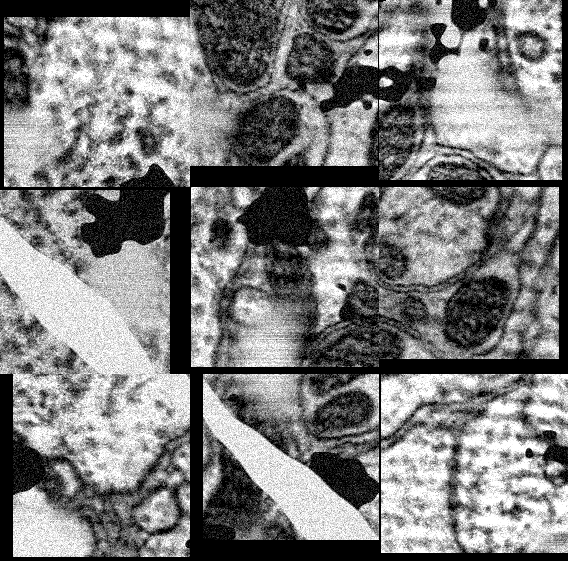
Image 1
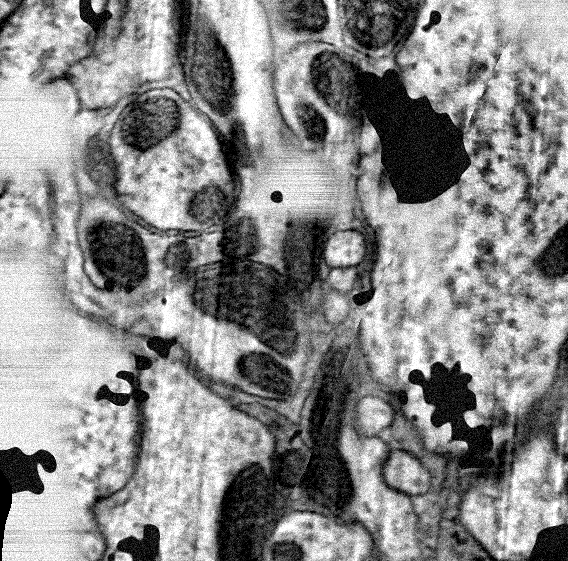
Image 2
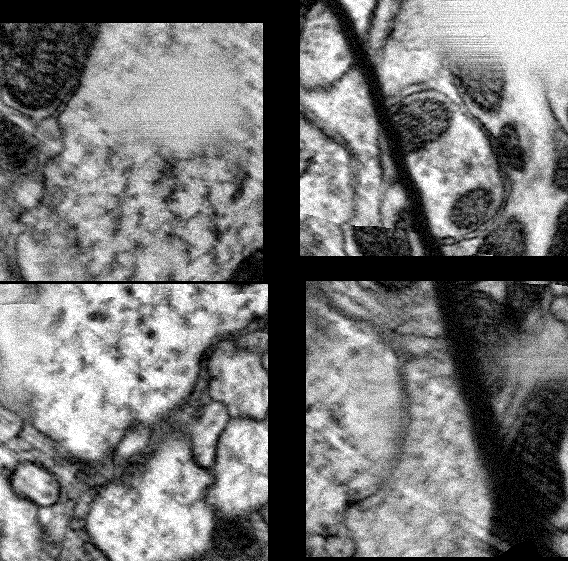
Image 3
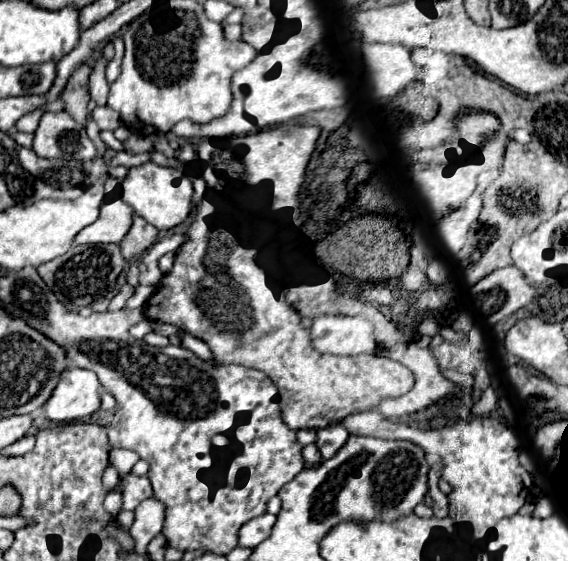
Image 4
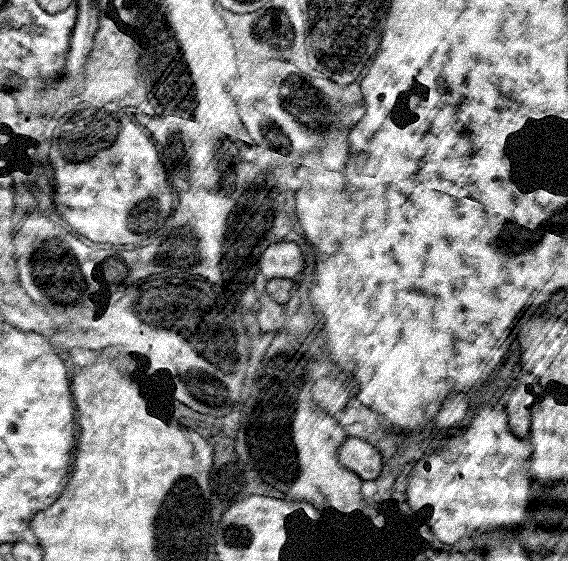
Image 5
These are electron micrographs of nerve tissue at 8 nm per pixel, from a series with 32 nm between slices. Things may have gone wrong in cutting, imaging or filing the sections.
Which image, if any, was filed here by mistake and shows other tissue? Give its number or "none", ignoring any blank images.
4

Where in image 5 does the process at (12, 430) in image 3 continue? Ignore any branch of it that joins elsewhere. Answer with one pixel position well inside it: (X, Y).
(329, 394)

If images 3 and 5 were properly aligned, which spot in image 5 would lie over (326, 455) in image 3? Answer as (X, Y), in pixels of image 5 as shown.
(9, 463)

